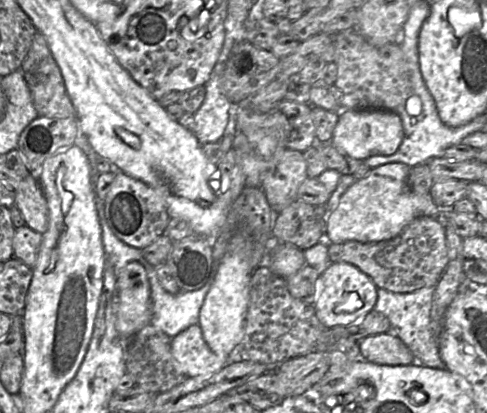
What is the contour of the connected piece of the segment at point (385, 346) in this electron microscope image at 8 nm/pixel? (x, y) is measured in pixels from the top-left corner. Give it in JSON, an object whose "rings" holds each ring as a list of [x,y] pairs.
{"rings":[[[393,332],[369,335],[358,342],[364,359],[380,365],[409,365],[417,362]]]}

